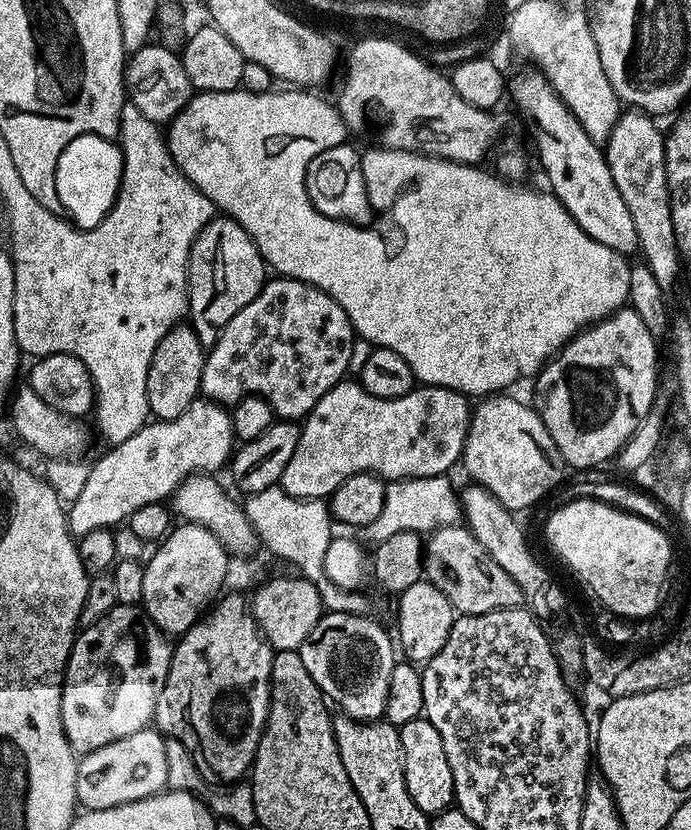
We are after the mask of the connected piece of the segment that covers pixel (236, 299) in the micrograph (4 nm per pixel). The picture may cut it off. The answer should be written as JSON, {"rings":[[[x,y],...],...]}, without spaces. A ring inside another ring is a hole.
{"rings":[[[213,217],[196,236],[188,259],[188,318],[206,348],[217,341],[230,318],[257,296],[267,278],[267,264],[246,230],[236,220]]]}

